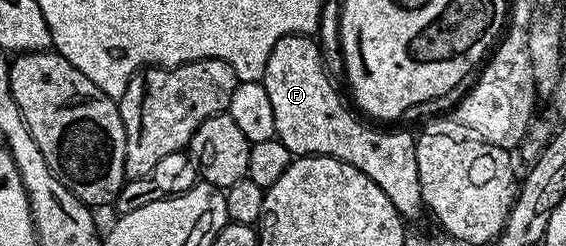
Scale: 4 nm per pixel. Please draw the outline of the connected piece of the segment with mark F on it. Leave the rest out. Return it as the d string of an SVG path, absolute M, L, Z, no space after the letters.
M288 34L270 52L270 60L266 64L263 84L270 95L270 105L274 107L274 128L276 137L293 156L311 156L321 154L327 158L337 158L370 176L386 196L390 196L390 204L399 212L401 218L411 220L420 213L425 213L424 197L420 191L418 180L418 156L416 155L416 138L404 130L371 130L363 126L346 107L340 106L340 98L324 71L324 62L320 59L320 50L312 43L311 37L302 34Z

